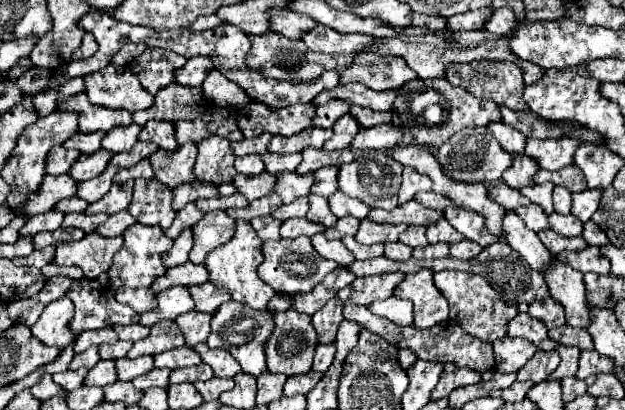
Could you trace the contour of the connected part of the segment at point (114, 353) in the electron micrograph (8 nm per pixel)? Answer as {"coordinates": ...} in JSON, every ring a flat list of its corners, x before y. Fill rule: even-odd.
{"coordinates":[[118,341,114,345,100,345,100,357,102,359,120,359,126,357,126,353,132,349,134,343,130,341]]}

